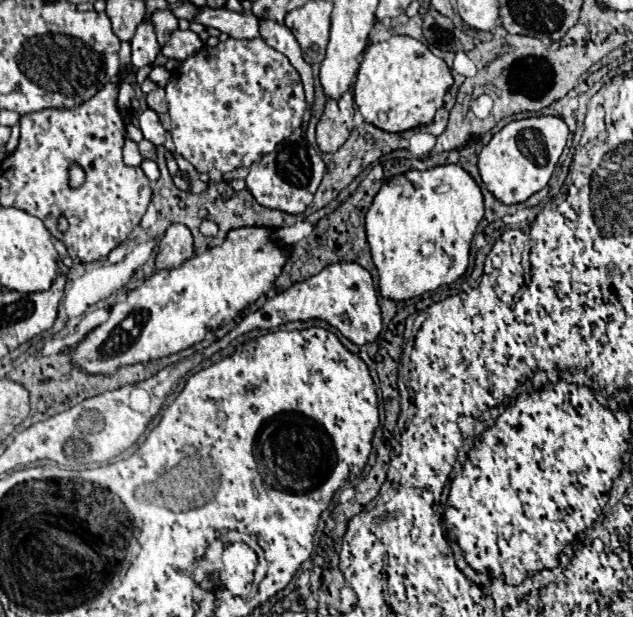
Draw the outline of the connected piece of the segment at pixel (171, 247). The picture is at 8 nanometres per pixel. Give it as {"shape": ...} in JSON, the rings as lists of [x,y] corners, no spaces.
{"shape":[[[174,223],[168,227],[164,237],[158,245],[156,255],[156,269],[172,269],[178,267],[182,261],[190,259],[194,255],[192,247],[192,233],[186,225]]]}

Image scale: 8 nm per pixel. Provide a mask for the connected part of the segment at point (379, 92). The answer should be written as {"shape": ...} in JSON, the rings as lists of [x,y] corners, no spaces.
{"shape":[[[396,35],[366,49],[356,77],[354,101],[362,117],[374,127],[388,133],[404,133],[434,121],[436,111],[444,107],[444,95],[452,83],[454,79],[444,59],[436,57],[422,41]]]}

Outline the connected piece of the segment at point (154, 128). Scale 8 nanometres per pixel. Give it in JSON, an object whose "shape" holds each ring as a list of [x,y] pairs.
{"shape":[[[146,109],[146,111],[138,117],[138,125],[140,125],[142,133],[144,133],[144,139],[152,141],[156,147],[164,143],[164,133],[166,133],[166,129],[162,127],[158,115],[156,115],[152,109]]]}

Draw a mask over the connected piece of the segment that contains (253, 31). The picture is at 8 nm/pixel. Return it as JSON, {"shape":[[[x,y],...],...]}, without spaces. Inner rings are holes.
{"shape":[[[204,7],[192,19],[202,23],[204,27],[216,27],[218,31],[234,37],[234,39],[254,39],[258,37],[258,17],[252,13],[236,13],[226,7],[222,9],[208,9]]]}

